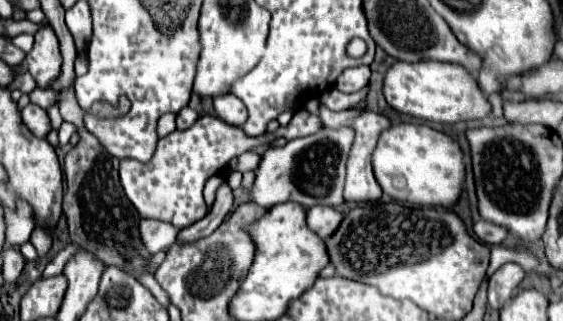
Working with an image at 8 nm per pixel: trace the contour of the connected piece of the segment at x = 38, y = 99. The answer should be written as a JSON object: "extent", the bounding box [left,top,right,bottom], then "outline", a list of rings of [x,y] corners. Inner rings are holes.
{"extent":[29,89,57,109],"outline":[[[35,89],[29,97],[31,97],[33,103],[37,103],[37,105],[43,107],[43,109],[47,109],[47,107],[53,105],[53,103],[57,103],[57,95],[55,95],[51,89]]]}

